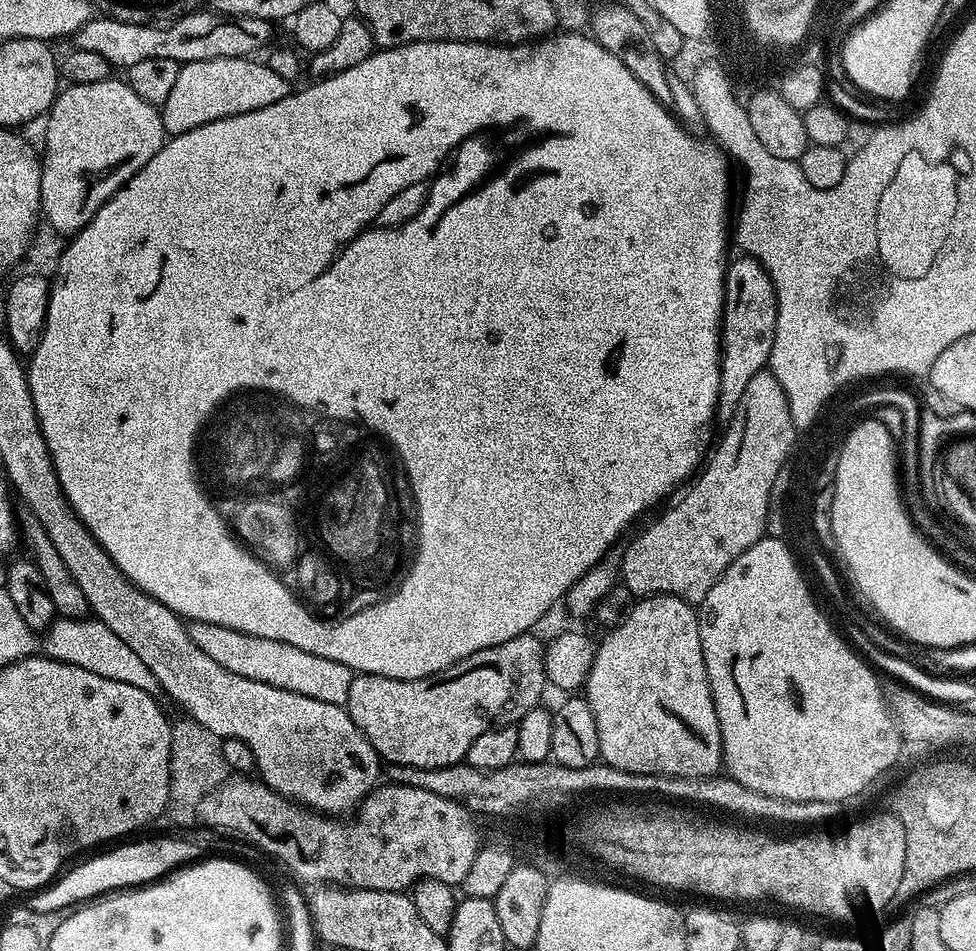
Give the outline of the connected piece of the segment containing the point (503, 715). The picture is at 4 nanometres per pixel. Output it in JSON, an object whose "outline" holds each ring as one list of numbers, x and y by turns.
{"outline":[[536,634,510,638,498,646,478,650,470,658,459,660,454,666,421,680,399,680,367,674,353,675,347,710,354,726,374,746,381,761,402,767,438,768,461,763,467,757,470,745,491,728,515,725,530,709,541,703,540,695,546,689,544,674,545,645]]}

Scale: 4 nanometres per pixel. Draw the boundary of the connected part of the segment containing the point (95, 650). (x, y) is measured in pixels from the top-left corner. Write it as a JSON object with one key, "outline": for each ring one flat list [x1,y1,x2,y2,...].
{"outline":[[57,618,48,625,44,636,43,655,50,660,66,662,74,666,82,666,82,670,90,670,90,674,99,674,102,678,114,678,114,682,126,682,126,686,138,686,138,690,146,690,150,695,161,695,160,683,154,674,143,664,142,658,110,630,110,626,95,618,82,620,65,620]]}

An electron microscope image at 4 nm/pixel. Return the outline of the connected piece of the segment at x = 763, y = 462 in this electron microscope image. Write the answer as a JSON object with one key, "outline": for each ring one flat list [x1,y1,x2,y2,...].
{"outline":[[770,370,750,378,742,394,742,402,738,402,738,410,727,421,725,428,728,429,720,445,718,440,702,471,691,481,687,489,689,492,673,508,665,507,665,512,645,532,638,533,629,542,624,552,624,561,619,561,618,572,623,587,629,588,633,597,676,596,679,600,687,600,689,604,698,606,706,594,710,594,710,586,714,586,721,574,746,551,744,522,752,522,754,512,762,516,762,510,768,510,771,488,780,470,780,460,784,460,784,452,788,452,788,444,792,444,792,424,788,424,785,397,786,390,782,390,778,378]]}

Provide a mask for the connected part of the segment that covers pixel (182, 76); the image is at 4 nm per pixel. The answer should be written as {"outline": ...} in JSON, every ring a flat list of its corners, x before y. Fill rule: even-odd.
{"outline":[[231,56,230,58,210,58,202,62,190,62,179,69,174,86,160,108,160,117,164,123,165,133,169,137,194,130,206,122,214,122,222,118,230,118,238,114,246,114,250,110,262,110,262,106,270,106,287,96,290,91,289,81,283,80,279,74,274,74,267,63,256,61,247,56]]}

